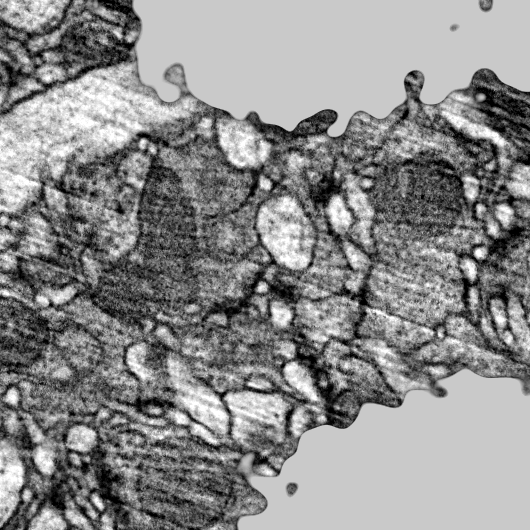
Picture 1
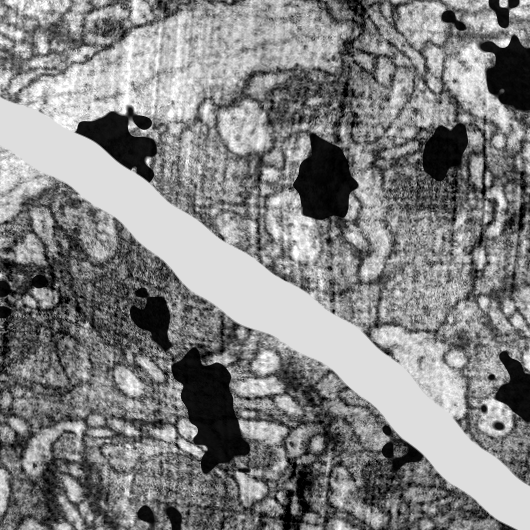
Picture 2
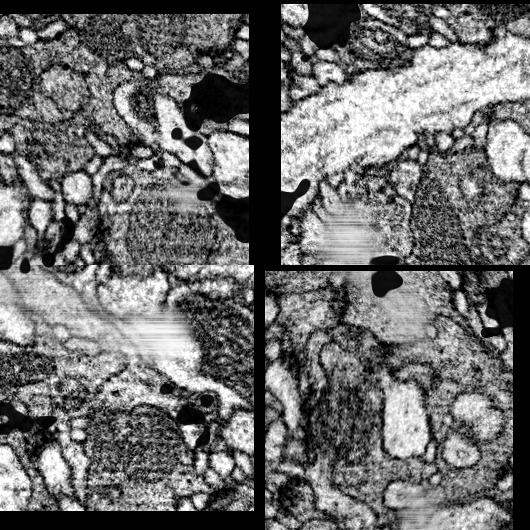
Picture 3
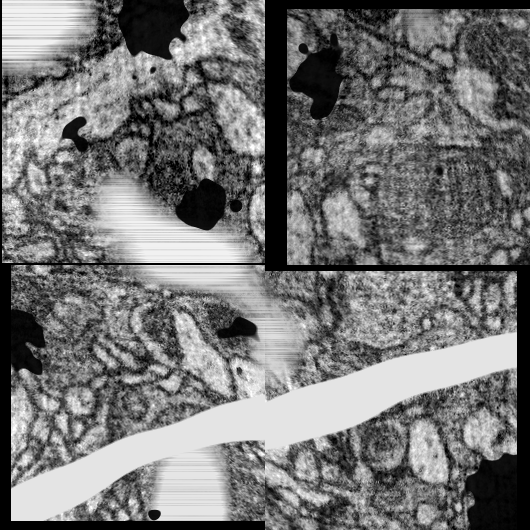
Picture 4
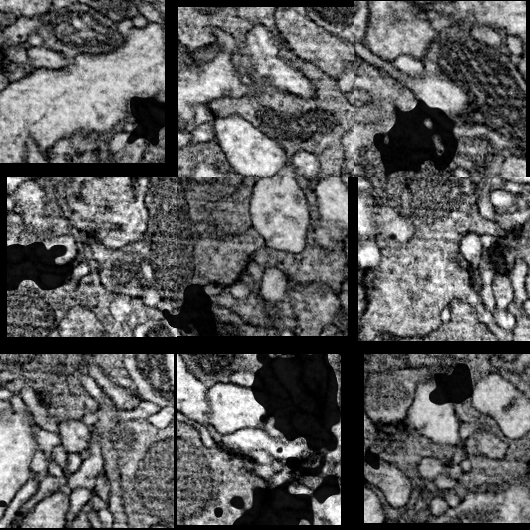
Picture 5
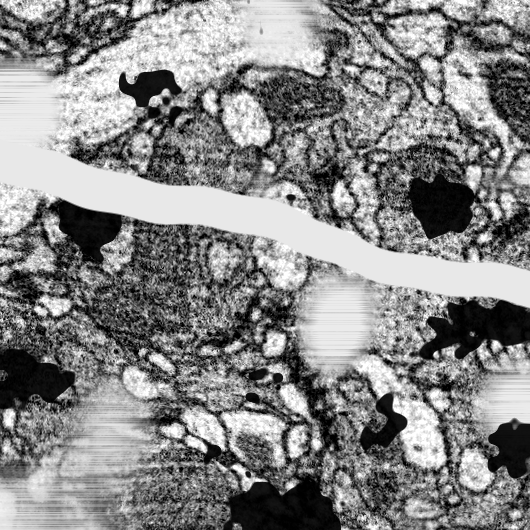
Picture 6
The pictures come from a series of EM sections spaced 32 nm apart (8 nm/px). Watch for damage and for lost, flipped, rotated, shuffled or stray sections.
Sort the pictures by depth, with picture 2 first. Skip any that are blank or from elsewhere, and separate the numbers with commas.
2, 6, 1, 3, 4, 5

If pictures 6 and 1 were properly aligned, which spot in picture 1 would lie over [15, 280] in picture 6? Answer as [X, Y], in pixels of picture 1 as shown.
[18, 268]

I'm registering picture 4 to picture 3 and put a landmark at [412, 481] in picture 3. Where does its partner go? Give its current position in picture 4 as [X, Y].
[439, 505]

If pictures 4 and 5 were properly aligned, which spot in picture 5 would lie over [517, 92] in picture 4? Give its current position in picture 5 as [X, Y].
[486, 104]

